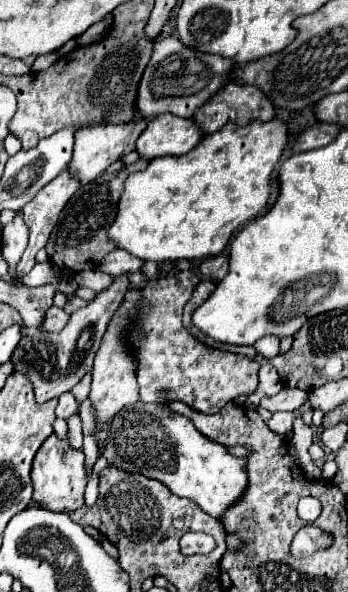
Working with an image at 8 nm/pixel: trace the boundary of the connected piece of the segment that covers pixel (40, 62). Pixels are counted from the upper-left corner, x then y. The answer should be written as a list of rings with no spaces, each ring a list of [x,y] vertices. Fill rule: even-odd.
[[[48,53],[46,55],[37,56],[32,65],[31,71],[34,73],[44,71],[53,65],[56,61],[57,55],[55,53]]]

